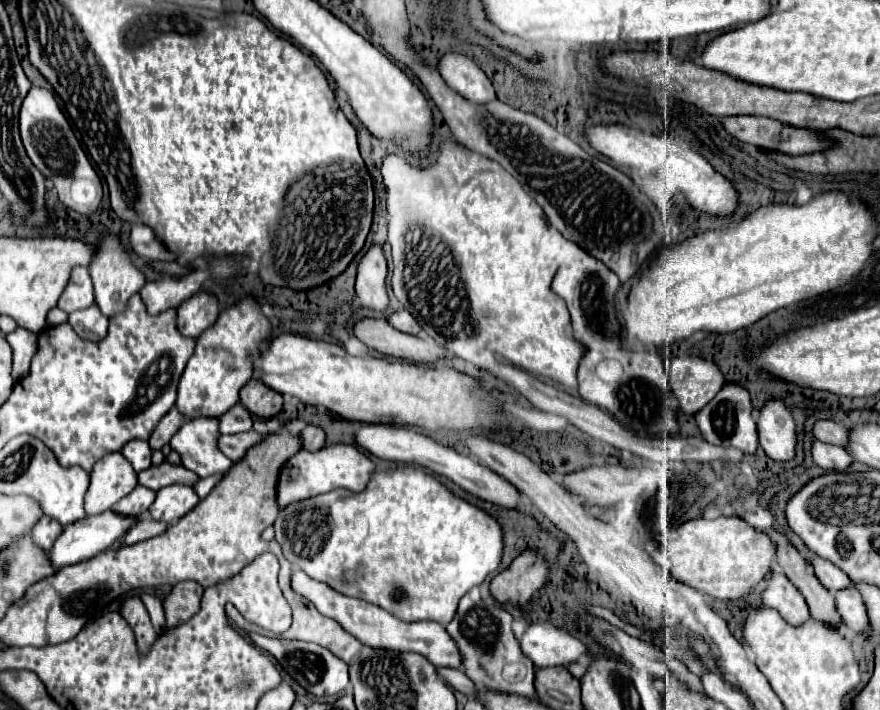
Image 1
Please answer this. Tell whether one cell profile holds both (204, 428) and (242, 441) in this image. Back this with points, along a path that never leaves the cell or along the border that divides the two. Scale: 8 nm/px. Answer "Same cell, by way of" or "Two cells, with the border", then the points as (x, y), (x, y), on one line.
Two cells, with the border (221, 434), (218, 437), (217, 446), (218, 449), (222, 453), (224, 453), (224, 455), (226, 455), (226, 457), (229, 457), (230, 463)

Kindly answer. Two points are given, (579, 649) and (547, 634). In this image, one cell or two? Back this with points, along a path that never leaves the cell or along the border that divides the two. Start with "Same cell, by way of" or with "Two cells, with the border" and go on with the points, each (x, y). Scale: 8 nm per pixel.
Same cell, by way of (563, 640)

